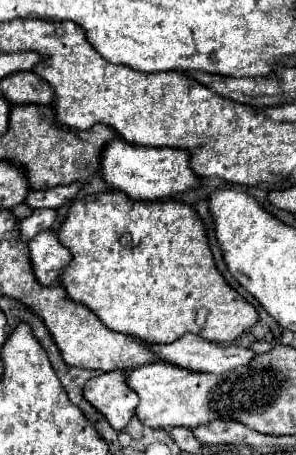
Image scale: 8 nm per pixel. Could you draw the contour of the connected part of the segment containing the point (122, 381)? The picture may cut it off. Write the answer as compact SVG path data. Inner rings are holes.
M106 371L86 381L84 397L94 405L108 423L120 431L128 425L138 405L138 395L126 383L128 371Z

